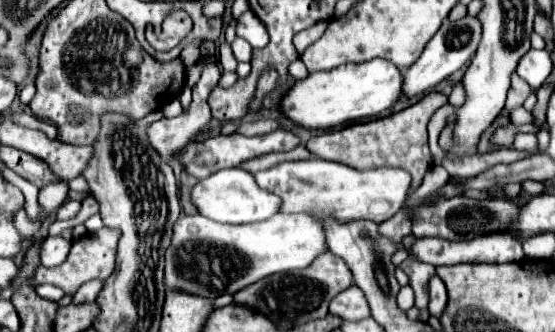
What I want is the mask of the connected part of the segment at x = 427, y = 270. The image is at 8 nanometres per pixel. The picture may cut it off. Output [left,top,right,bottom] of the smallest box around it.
[401,255,435,311]

